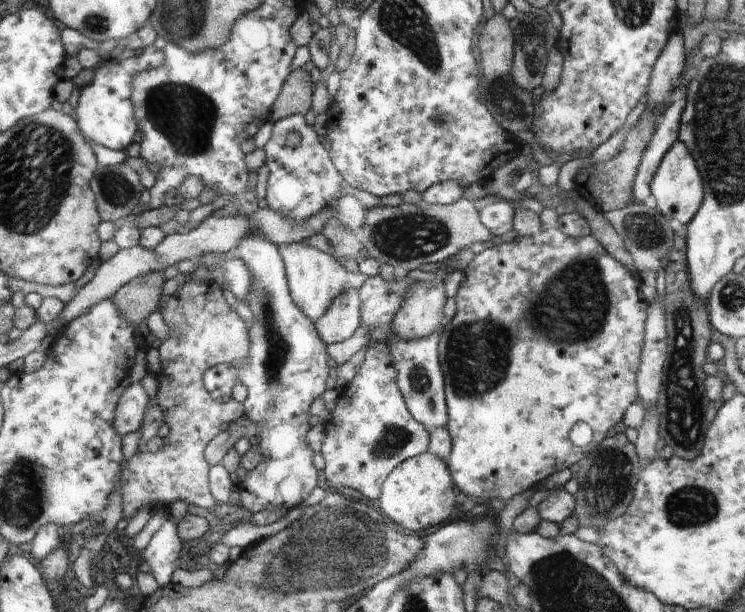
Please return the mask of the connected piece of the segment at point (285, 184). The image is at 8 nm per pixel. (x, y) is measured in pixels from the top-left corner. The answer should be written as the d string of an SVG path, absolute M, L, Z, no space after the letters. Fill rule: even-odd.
M290 115L277 120L273 124L272 134L266 145L262 148L266 156L266 166L270 170L267 186L267 206L276 210L280 216L302 222L314 216L330 198L342 196L338 192L338 184L344 181L338 172L333 158L328 158L328 152L322 148L316 132L304 122L302 115ZM290 132L301 137L300 144L293 148L286 145Z

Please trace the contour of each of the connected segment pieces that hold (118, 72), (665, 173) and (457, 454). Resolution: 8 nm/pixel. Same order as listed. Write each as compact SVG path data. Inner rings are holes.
M155 45L147 46L140 55L126 60L106 60L96 71L94 81L83 89L80 106L74 111L84 136L94 145L108 146L118 151L127 151L132 146L134 136L140 131L137 106L134 104L134 80L142 72L158 70L166 64L165 49Z
M680 139L674 142L673 147L666 152L664 159L657 168L652 182L652 196L654 196L658 210L667 218L676 218L686 226L702 204L704 190L702 188L702 178L700 172L694 164L694 158L686 150L686 144Z
M550 228L544 232L540 231L534 236L521 237L518 242L516 242L516 240L511 242L503 241L501 244L492 246L492 248L482 250L480 254L475 254L474 258L470 260L470 264L468 264L463 271L463 281L455 296L457 306L455 316L446 325L446 328L444 328L440 342L441 368L444 370L445 399L448 401L449 412L449 424L447 425L447 429L449 430L452 439L451 451L448 455L447 462L450 464L450 476L452 476L452 480L454 480L454 484L458 484L462 497L477 501L482 499L485 503L487 503L490 498L502 498L507 504L512 496L516 496L516 494L527 496L540 486L548 476L552 476L552 474L560 472L560 470L565 470L566 468L575 471L576 467L580 464L580 460L586 458L586 456L588 456L588 454L590 454L604 438L614 436L614 433L616 433L615 428L618 428L618 424L622 424L623 420L626 420L626 412L630 412L630 408L634 408L634 404L639 403L638 368L641 364L641 350L642 344L645 342L646 320L649 320L650 308L650 303L648 303L648 300L646 300L646 296L644 296L642 291L642 287L646 285L647 282L642 281L642 276L639 273L640 272L634 272L634 270L626 268L626 265L622 264L622 261L619 261L617 257L611 254L592 234L585 237L574 238L572 236L566 236L566 233L558 228ZM580 422L584 422L584 424L591 426L593 432L592 441L588 445L582 447L578 447L578 444L574 444L574 428L578 428Z

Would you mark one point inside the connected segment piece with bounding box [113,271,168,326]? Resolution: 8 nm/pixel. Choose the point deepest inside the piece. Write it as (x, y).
(140, 299)

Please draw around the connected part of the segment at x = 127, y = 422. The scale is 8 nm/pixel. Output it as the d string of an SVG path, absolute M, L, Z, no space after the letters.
M136 383L122 396L115 427L122 435L141 430L152 398L142 383Z

